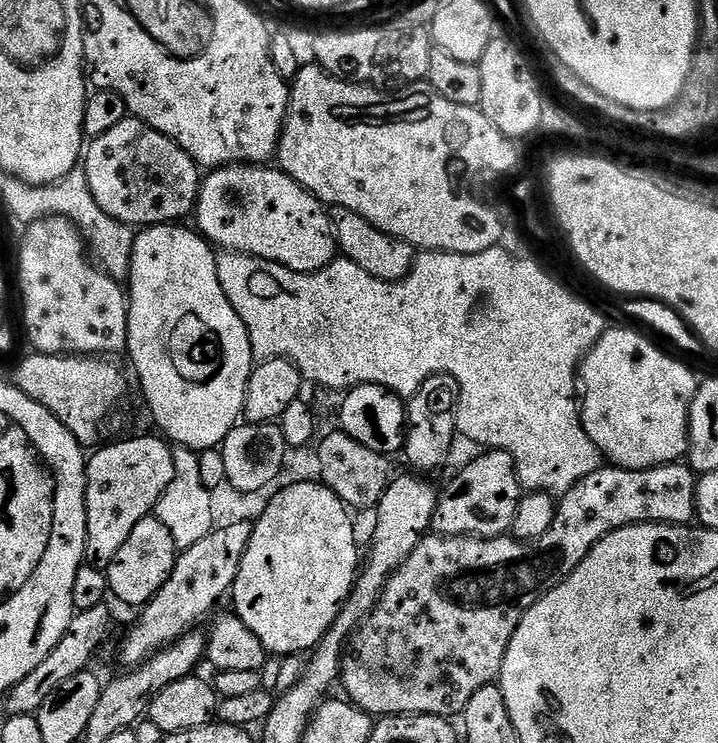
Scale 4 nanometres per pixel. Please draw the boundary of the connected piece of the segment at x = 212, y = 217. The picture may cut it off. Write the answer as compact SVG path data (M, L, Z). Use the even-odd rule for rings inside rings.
M230 164L209 171L200 181L195 216L195 227L200 235L217 249L261 256L264 260L286 266L291 272L317 272L338 256L335 239L330 235L330 216L325 205L276 166Z

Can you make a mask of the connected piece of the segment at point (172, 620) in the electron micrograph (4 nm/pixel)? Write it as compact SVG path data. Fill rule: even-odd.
M242 522L228 528L215 528L206 538L185 549L176 560L170 578L153 600L139 609L140 617L120 644L120 660L125 669L135 670L168 647L200 621L224 595L231 591L234 578L241 569L246 546L253 533L253 523Z

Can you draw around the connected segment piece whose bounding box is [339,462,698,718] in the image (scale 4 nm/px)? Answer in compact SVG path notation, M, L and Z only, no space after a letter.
M687 463L661 464L658 468L617 468L615 466L601 466L594 474L590 474L582 482L578 482L559 497L554 526L542 534L542 538L531 542L524 542L505 534L495 538L481 538L478 536L441 536L429 534L418 542L418 546L406 558L406 562L386 582L380 601L374 606L368 619L352 633L350 647L344 653L344 660L340 663L339 683L344 684L343 695L351 703L373 718L386 716L442 716L445 718L459 717L463 713L466 702L482 690L482 686L493 683L502 670L502 662L506 658L506 650L514 638L514 630L522 622L522 618L541 600L557 583L569 576L572 571L590 554L590 550L606 534L624 528L628 524L678 524L688 526L696 520L696 481L697 473L688 467Z

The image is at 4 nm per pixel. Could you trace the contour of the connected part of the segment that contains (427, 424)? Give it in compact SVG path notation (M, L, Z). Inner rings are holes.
M439 372L437 376L431 376L426 382L422 382L420 389L407 401L406 411L408 425L404 427L404 447L402 456L408 459L409 469L420 474L432 474L435 468L440 468L448 460L452 452L452 443L458 440L456 430L456 409L460 403L460 383L453 376L447 376Z

